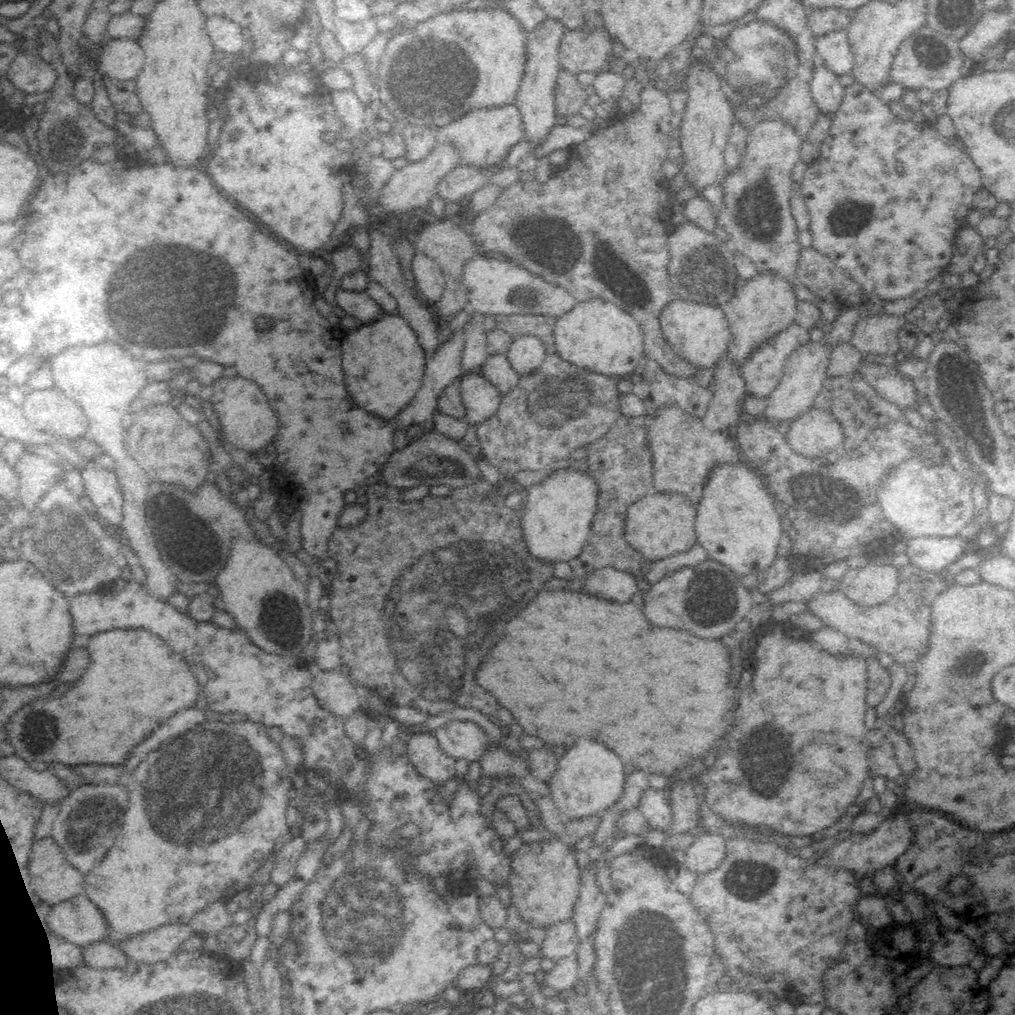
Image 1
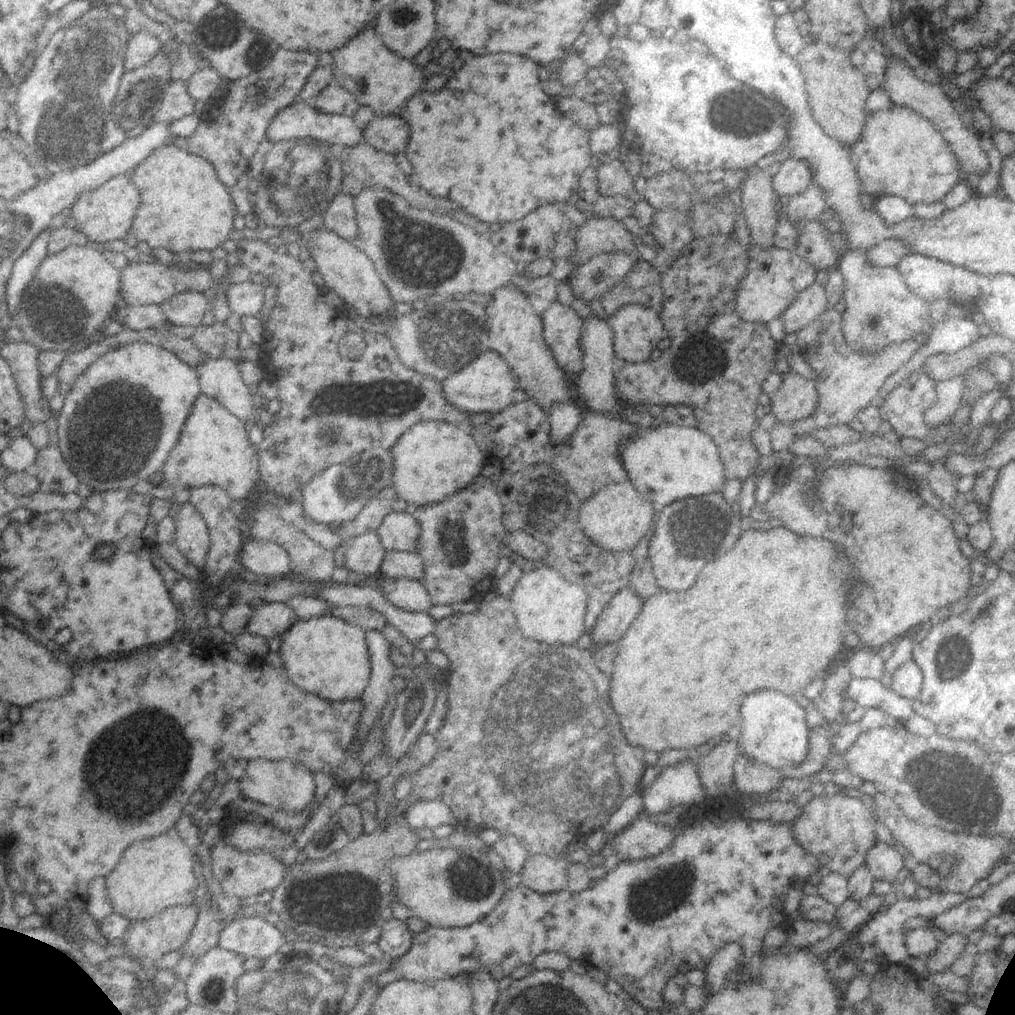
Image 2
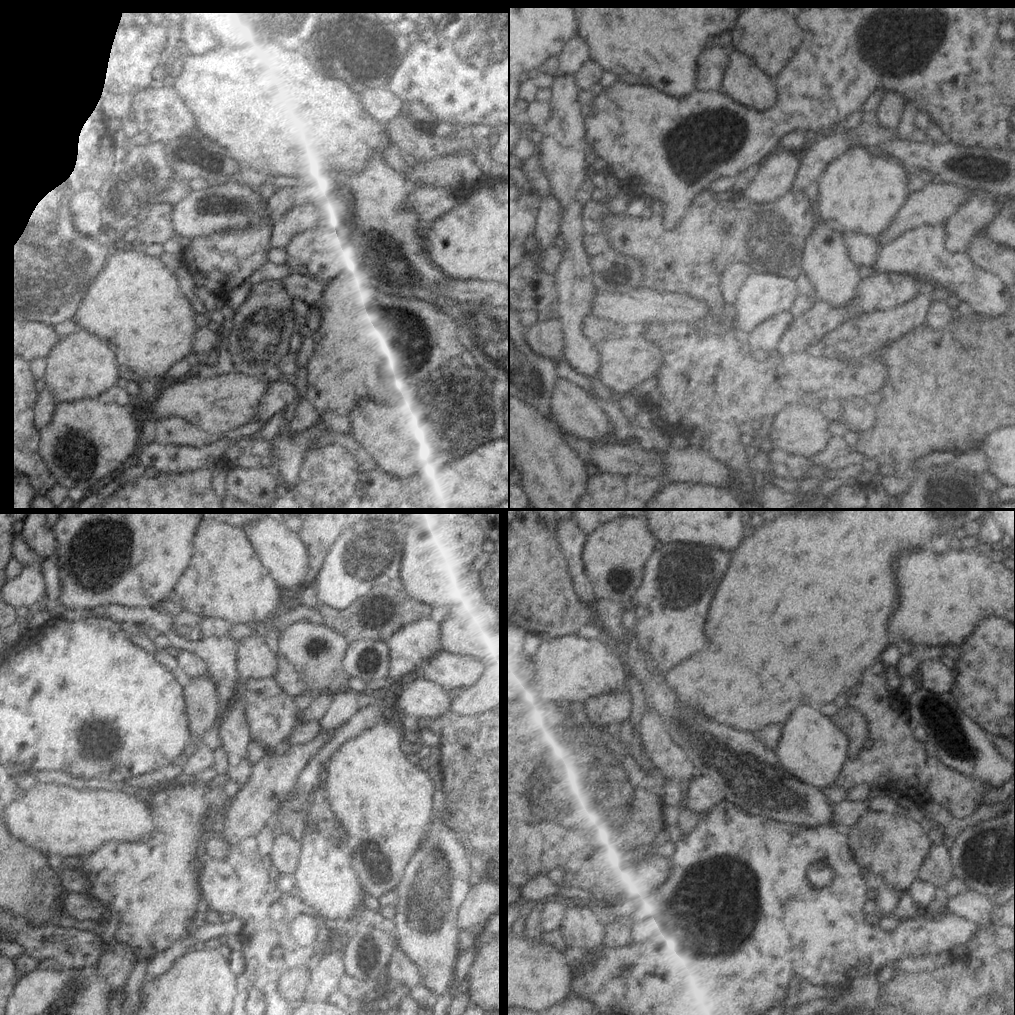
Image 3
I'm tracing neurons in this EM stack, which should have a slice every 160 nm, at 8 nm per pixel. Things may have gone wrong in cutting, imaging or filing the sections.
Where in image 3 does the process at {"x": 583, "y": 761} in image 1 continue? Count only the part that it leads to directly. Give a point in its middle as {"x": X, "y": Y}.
{"x": 812, "y": 746}

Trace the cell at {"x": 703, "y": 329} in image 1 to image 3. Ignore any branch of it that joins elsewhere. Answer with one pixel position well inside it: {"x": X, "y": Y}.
{"x": 481, "y": 481}

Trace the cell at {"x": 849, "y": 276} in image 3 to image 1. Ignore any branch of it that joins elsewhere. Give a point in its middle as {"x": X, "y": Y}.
{"x": 952, "y": 718}

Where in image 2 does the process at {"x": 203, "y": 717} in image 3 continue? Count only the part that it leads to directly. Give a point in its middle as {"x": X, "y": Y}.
{"x": 194, "y": 538}

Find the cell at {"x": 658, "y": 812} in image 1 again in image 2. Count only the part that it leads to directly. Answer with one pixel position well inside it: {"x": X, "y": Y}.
{"x": 866, "y": 692}

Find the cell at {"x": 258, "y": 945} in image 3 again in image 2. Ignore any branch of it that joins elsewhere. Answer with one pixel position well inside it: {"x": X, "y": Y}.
{"x": 242, "y": 836}

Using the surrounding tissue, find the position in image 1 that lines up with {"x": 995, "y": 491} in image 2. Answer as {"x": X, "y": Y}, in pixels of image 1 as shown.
{"x": 917, "y": 812}

